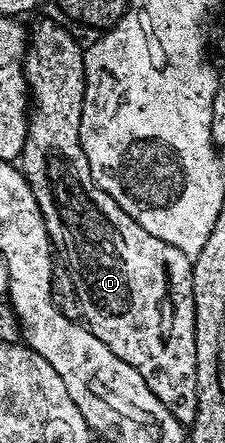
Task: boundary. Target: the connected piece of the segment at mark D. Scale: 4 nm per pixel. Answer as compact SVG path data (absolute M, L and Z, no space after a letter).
M44 18L41 22L36 22L30 26L28 36L28 50L24 53L24 75L28 77L28 89L30 91L30 113L28 115L28 131L26 132L26 144L24 151L18 159L19 165L24 171L34 196L38 200L38 208L44 217L44 223L48 229L48 238L53 247L64 257L63 265L71 271L74 280L74 288L77 289L78 296L82 300L84 309L83 321L114 356L126 360L146 380L150 392L170 408L170 412L180 422L191 424L196 418L196 321L194 320L194 284L192 283L192 258L182 253L174 244L166 244L166 240L158 240L158 236L150 236L142 224L138 224L129 214L122 212L122 208L116 203L108 193L94 180L90 170L90 164L86 160L86 152L82 148L80 139L80 125L82 124L82 104L86 96L86 75L84 74L84 50L76 43L76 38L64 26L59 26L56 22Z

